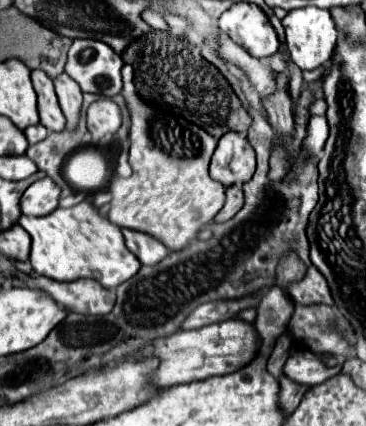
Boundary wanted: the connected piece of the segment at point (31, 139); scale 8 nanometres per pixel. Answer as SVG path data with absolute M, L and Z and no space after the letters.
M35 124L35 126L29 126L27 130L25 130L25 138L27 138L27 142L29 144L37 144L37 142L41 142L41 140L45 140L47 138L47 128L45 126L41 126L41 124Z

